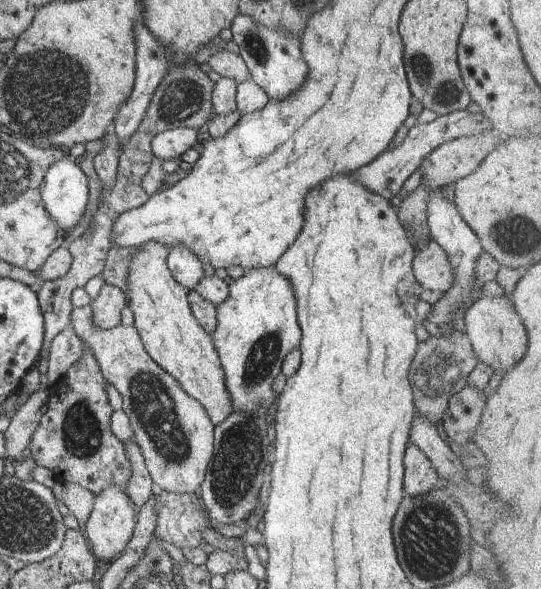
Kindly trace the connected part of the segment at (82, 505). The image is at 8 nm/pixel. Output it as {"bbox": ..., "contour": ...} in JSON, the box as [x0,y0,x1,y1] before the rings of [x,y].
{"bbox":[52,481,94,528],"contour":[[[56,481],[52,487],[56,499],[68,507],[71,515],[77,518],[81,528],[90,518],[94,506],[94,493],[77,484],[69,484]]]}

